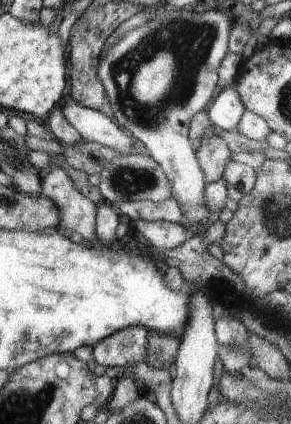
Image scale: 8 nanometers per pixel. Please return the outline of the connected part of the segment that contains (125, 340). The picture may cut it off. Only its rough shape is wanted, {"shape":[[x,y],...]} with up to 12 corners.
{"shape":[[132,326],[92,348],[94,364],[145,362],[149,331]]}

